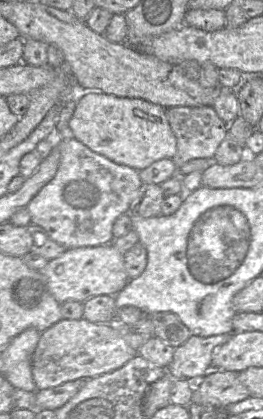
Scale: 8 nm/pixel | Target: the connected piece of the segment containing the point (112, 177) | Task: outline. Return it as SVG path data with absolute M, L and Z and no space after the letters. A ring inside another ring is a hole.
M71 135L58 136L55 146L60 151L60 163L55 176L26 206L31 215L31 224L42 227L52 240L68 249L94 247L113 241L112 228L115 220L129 213L129 207L143 184L139 172L119 165L91 151Z

